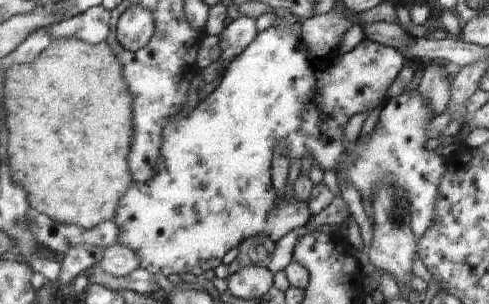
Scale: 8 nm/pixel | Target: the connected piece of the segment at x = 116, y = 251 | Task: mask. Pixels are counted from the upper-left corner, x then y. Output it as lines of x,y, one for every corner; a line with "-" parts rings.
115,242
103,250
99,266
107,274
123,278
123,276
129,276
131,272
135,272
137,268
141,267
141,262
129,246
125,246
121,242

